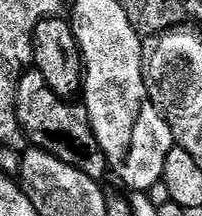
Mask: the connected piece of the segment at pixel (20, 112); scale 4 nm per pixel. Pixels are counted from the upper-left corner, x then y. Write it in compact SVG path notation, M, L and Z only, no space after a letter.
M36 71L22 72L17 83L17 122L19 122L21 130L25 133L26 142L32 148L47 151L51 155L55 155L55 159L83 171L92 181L100 182L102 180L101 176L104 175L105 171L107 173L104 151L100 149L100 145L93 134L85 106L81 103L72 105L73 103L72 100L60 97L58 93L51 91L47 79L43 79L41 73Z

